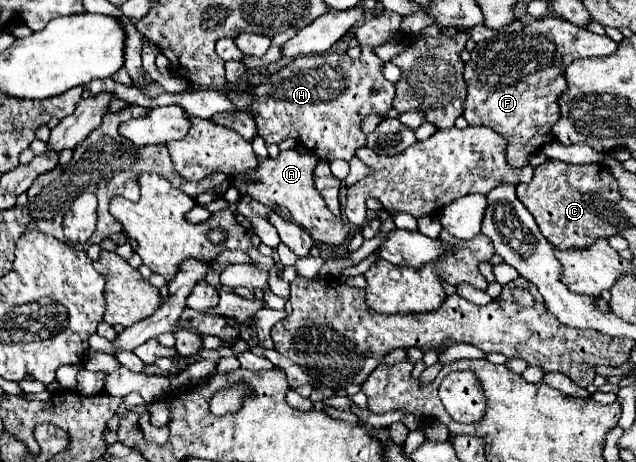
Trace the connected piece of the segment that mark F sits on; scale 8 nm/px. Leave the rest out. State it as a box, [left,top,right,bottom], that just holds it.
[464,16,618,168]

